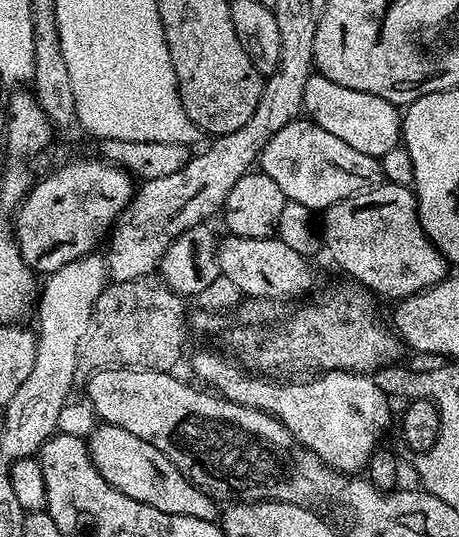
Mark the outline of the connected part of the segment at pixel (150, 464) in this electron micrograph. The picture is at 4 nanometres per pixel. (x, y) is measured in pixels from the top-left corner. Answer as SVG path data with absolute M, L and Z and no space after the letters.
M100 423L87 438L87 443L94 467L98 467L102 479L106 479L110 487L122 491L122 495L130 495L130 499L138 499L138 503L158 507L158 511L166 511L170 515L217 520L217 502L212 494L205 493L199 485L193 485L166 455L162 455L162 451L158 451L158 447L138 439L138 435L130 435L130 431L117 425Z

